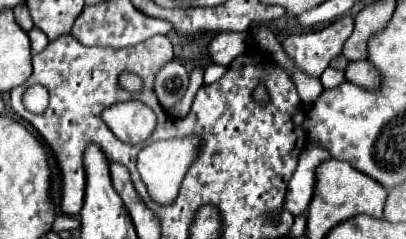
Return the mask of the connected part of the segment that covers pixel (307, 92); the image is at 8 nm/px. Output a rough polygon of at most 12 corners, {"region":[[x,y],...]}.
{"region":[[286,67],[296,79],[300,99],[304,105],[314,105],[324,87],[320,79]]}

